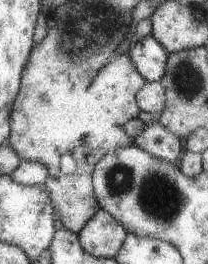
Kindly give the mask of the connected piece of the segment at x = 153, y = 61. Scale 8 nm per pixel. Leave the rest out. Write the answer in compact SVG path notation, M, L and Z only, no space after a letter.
M153 36L143 39L135 47L129 47L127 53L132 57L135 67L147 82L161 81L169 53Z

